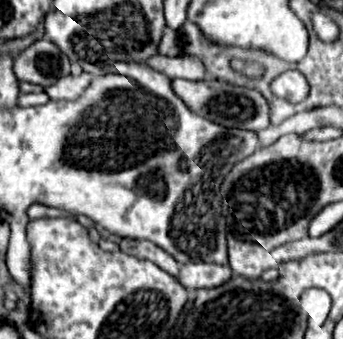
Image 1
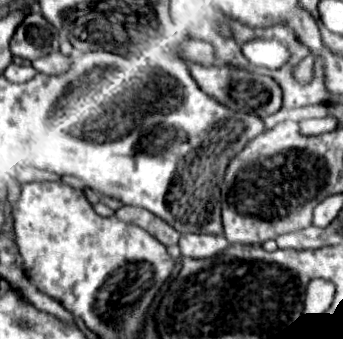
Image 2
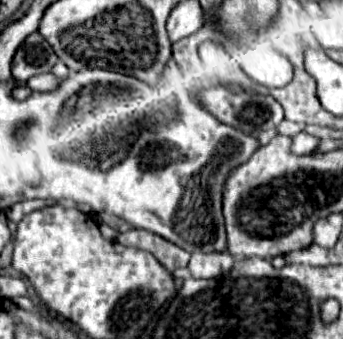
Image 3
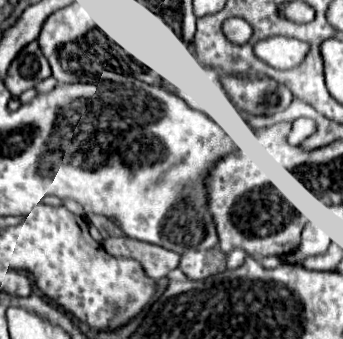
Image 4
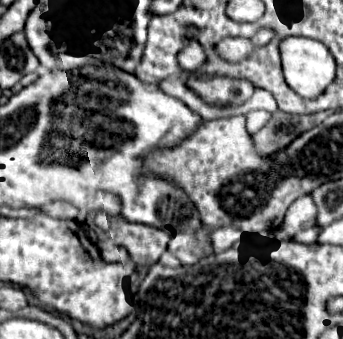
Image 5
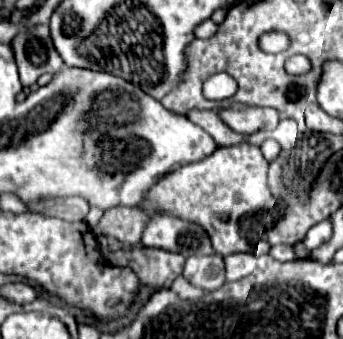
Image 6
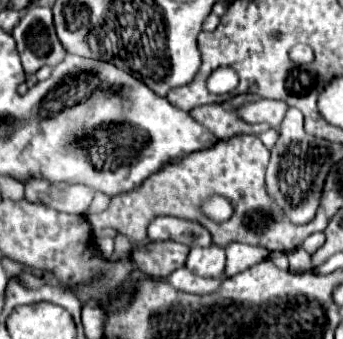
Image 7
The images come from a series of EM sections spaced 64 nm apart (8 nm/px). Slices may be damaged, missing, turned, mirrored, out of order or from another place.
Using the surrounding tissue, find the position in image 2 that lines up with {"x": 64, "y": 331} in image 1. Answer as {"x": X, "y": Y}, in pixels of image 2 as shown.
{"x": 56, "y": 297}

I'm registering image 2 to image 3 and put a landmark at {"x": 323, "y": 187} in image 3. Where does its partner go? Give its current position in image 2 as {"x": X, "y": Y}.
{"x": 320, "y": 171}

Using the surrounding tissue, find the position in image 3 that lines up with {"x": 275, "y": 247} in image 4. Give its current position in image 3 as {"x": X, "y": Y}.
{"x": 284, "y": 246}

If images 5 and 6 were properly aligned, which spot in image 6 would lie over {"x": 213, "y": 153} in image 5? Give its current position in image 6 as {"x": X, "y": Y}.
{"x": 233, "y": 182}

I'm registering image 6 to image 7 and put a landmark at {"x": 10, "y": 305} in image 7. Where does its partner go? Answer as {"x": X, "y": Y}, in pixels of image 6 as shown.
{"x": 7, "y": 313}

